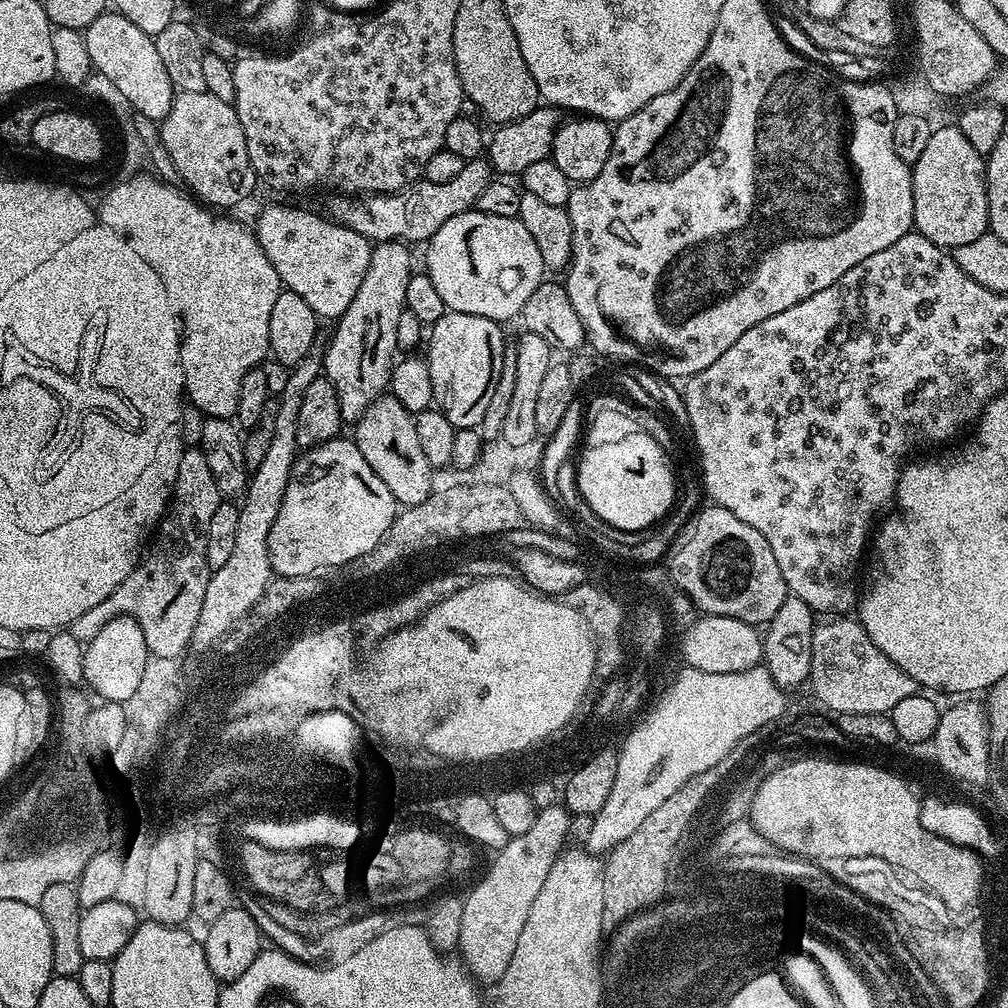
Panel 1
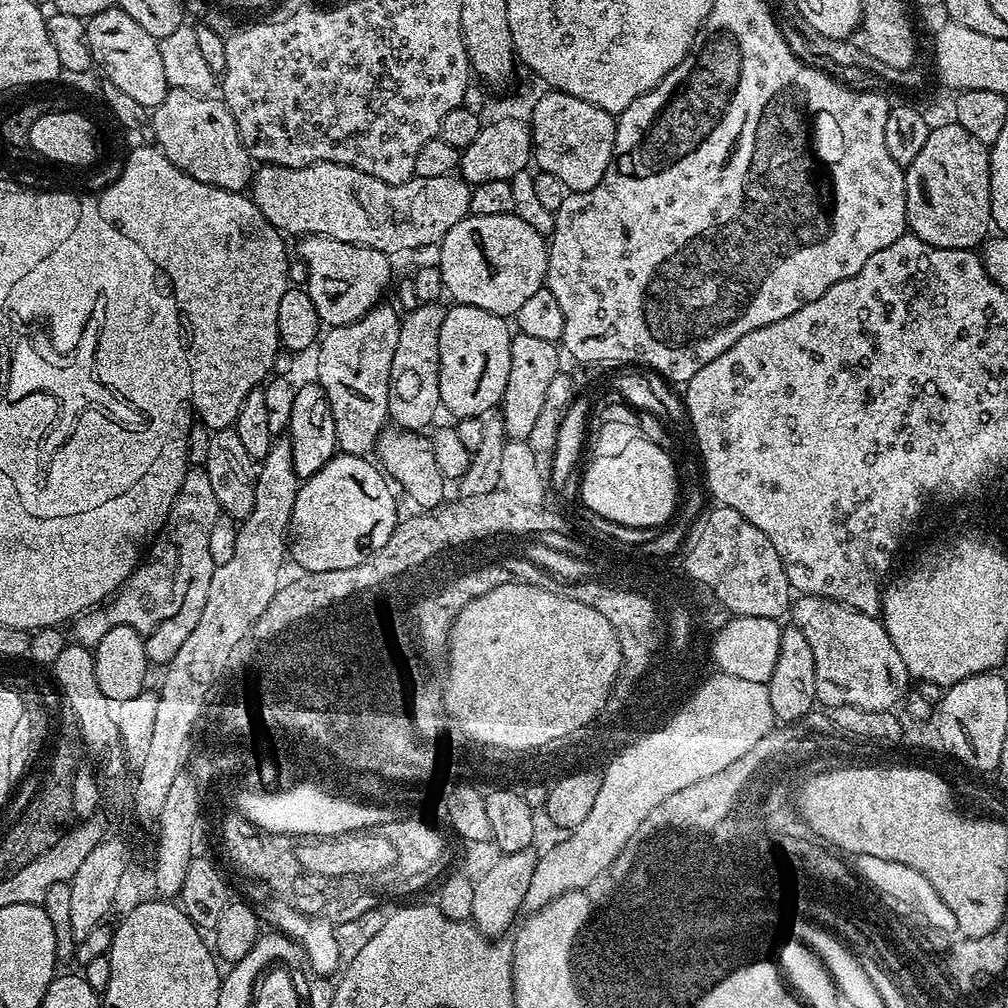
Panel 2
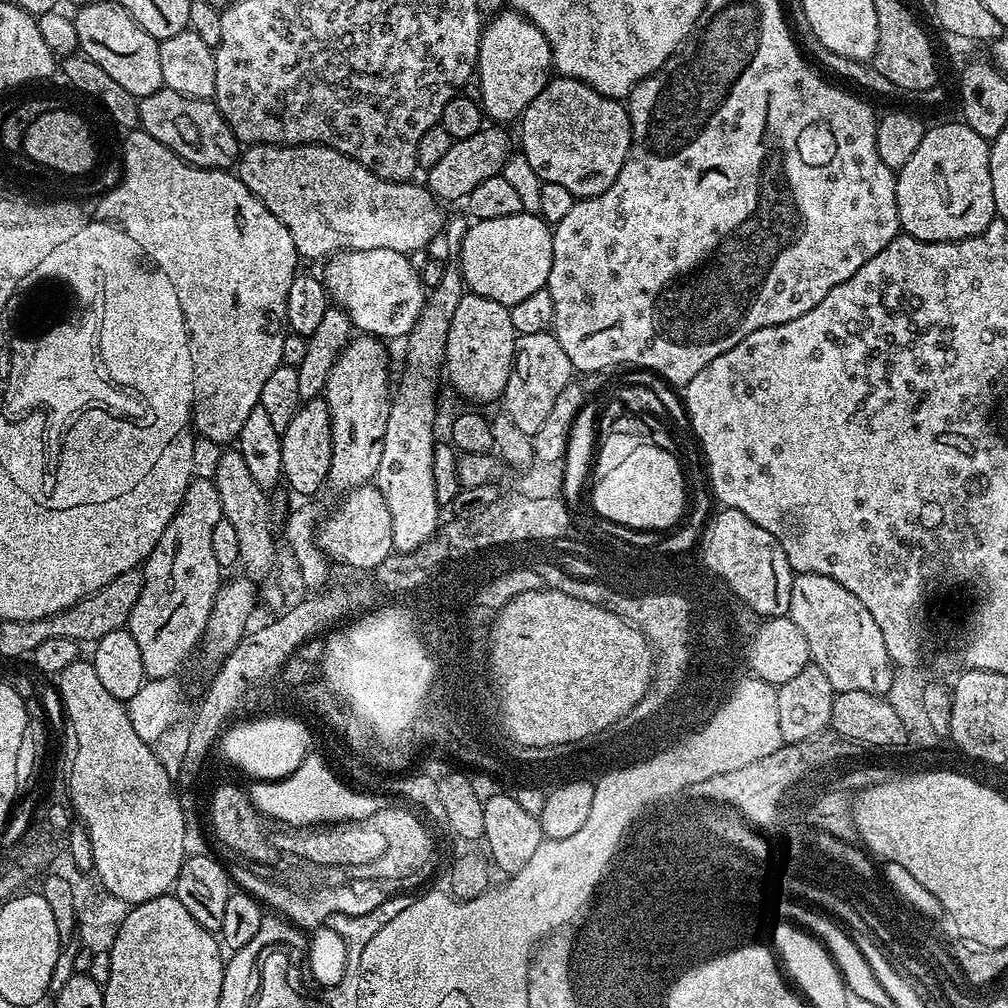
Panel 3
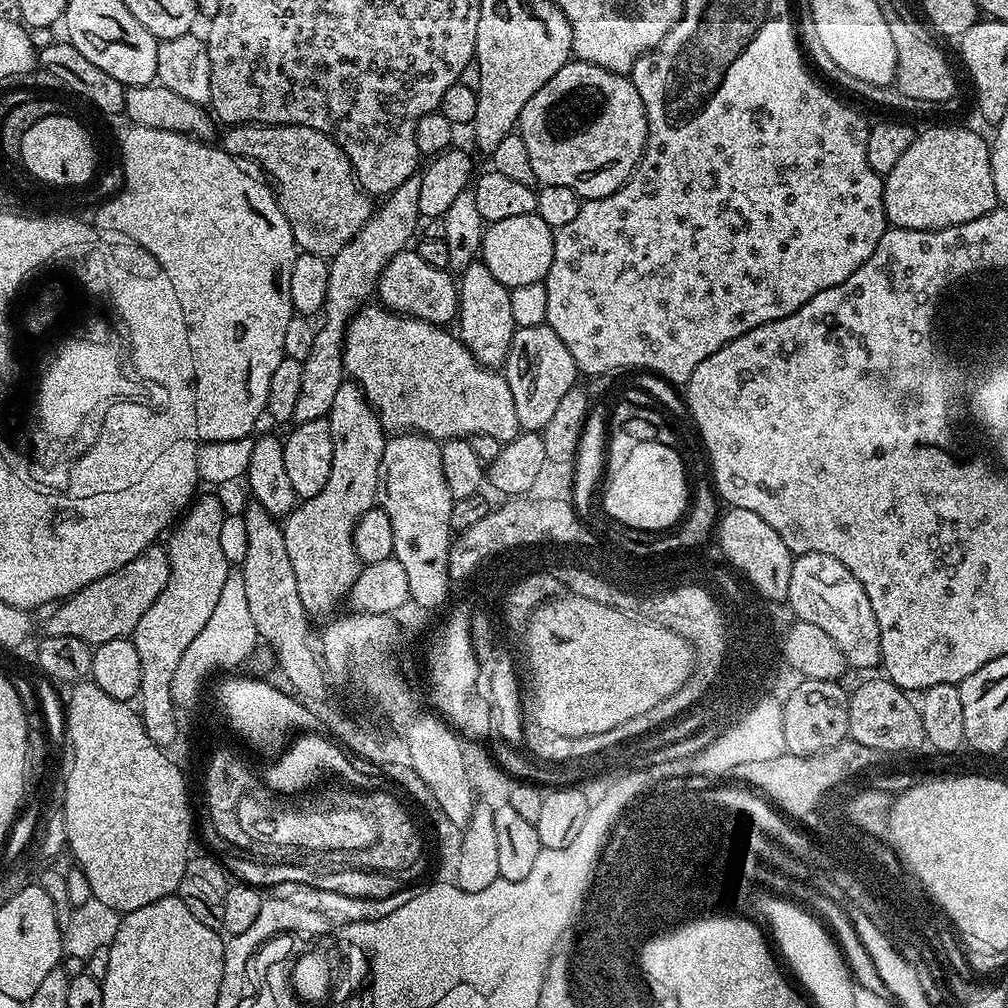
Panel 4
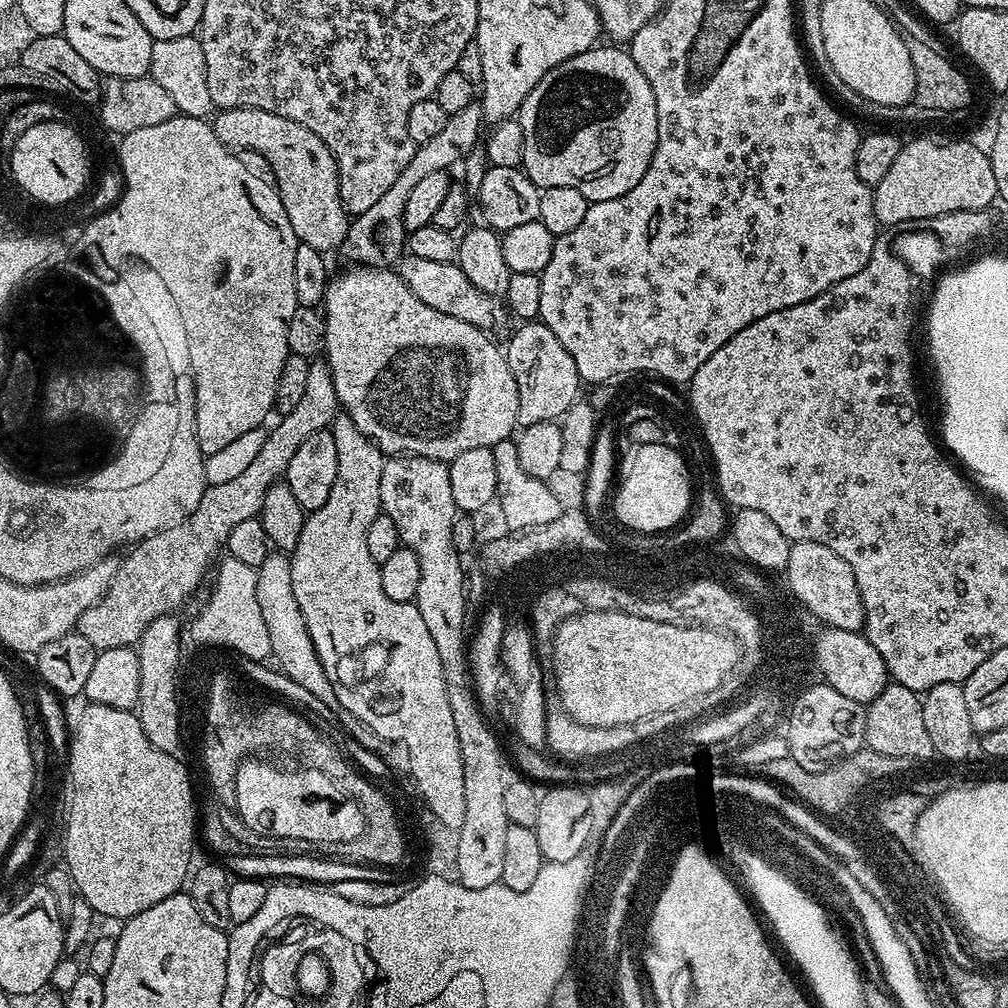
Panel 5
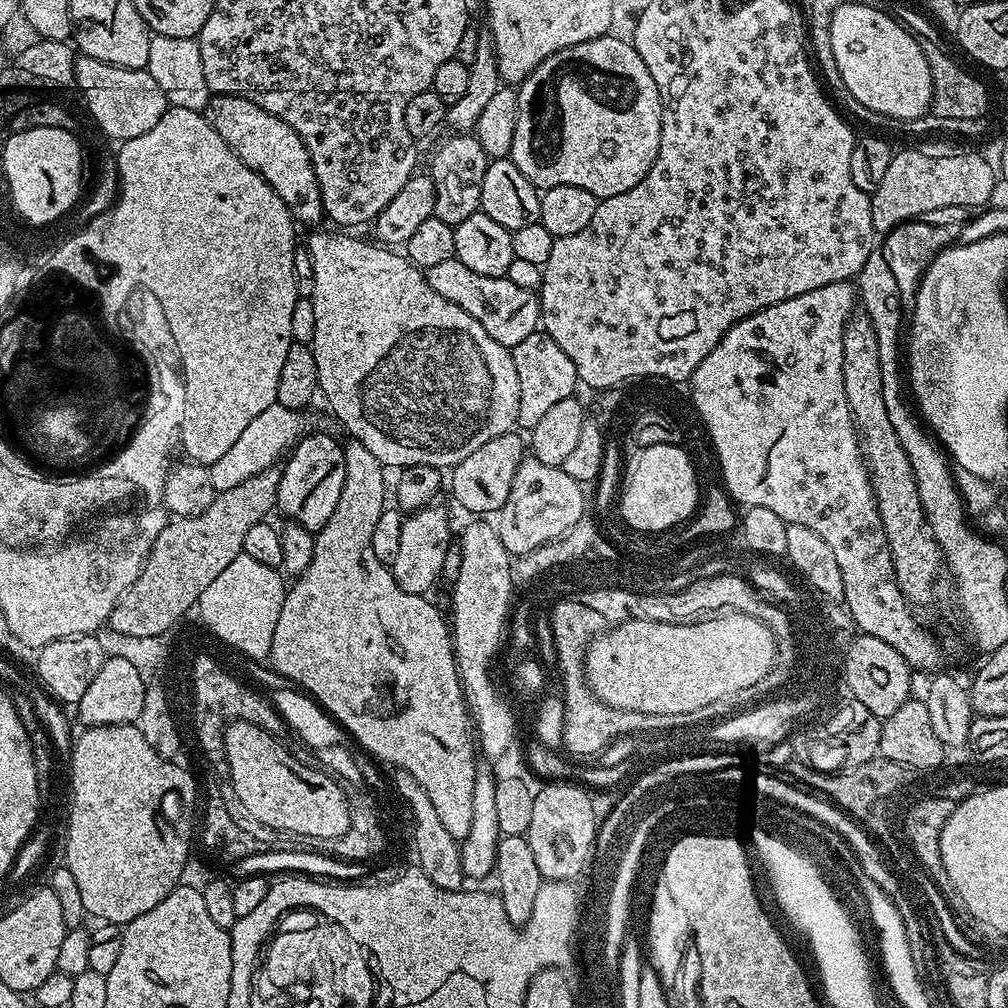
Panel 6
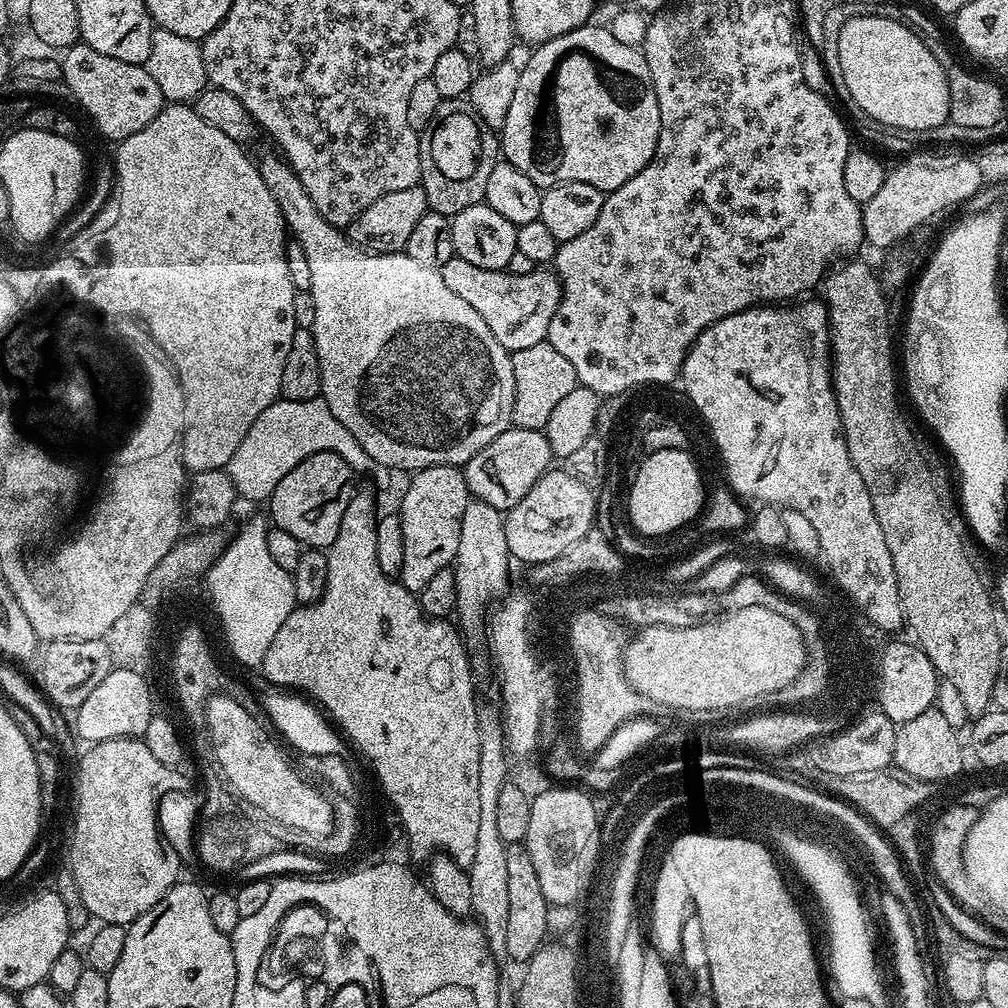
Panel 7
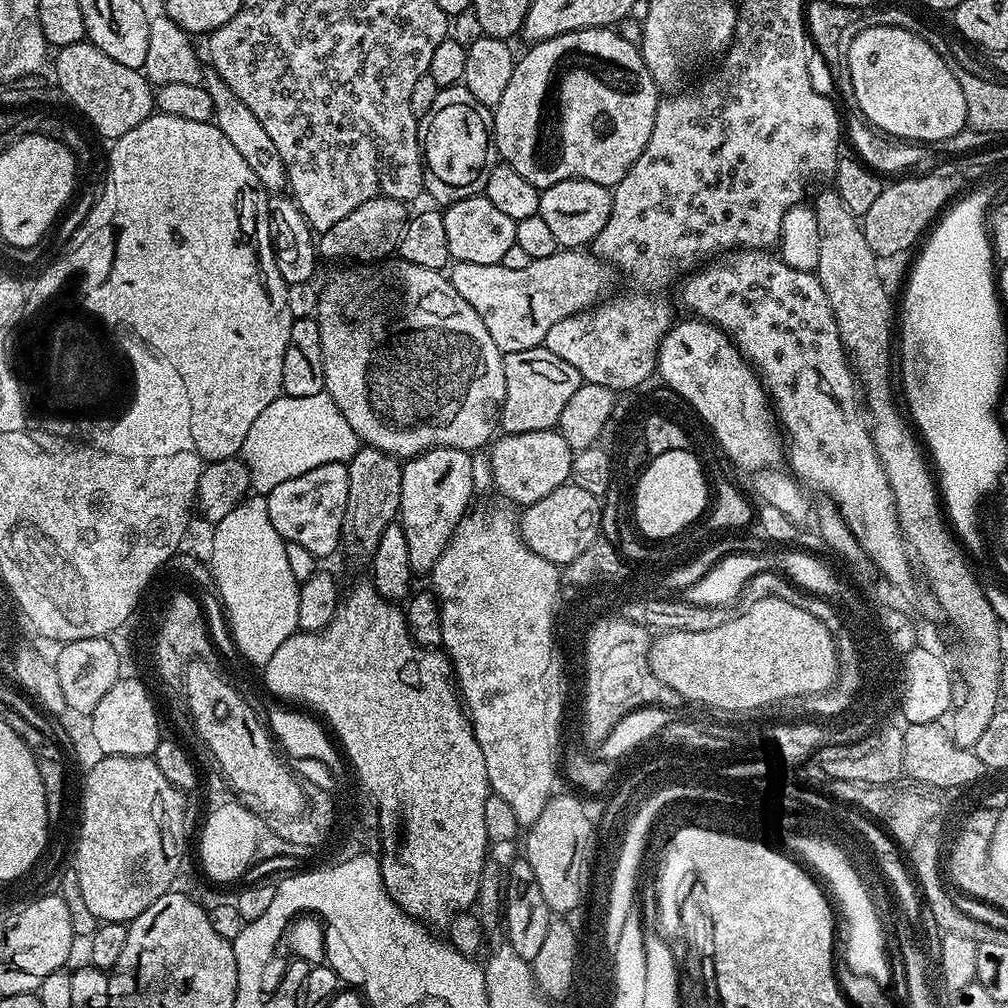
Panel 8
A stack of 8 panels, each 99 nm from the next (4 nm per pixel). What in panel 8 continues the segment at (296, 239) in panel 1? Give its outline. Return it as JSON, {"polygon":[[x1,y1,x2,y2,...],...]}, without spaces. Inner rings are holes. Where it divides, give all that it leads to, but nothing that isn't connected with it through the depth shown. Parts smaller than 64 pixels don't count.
{"polygon":[[558,250,550,254,550,258,532,260,530,266,525,266,523,270,510,270,501,264,456,262,451,265,450,279,454,290,458,290,458,294,470,302,474,314,482,318,482,326,486,326,490,338,494,338,494,346,506,353,541,347,554,322,562,322,562,318,570,318,575,312,595,308,605,298,611,297,614,292,612,287,618,281,618,273,611,264,604,263,591,251]]}

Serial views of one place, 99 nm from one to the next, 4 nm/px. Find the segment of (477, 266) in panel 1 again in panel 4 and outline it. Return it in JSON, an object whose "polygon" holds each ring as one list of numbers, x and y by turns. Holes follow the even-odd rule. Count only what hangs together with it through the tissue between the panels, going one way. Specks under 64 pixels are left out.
{"polygon":[[535,212,522,214,518,218,502,218,502,222,488,224,484,229,484,241,480,247,479,259,494,274,502,286,509,290,530,286,543,281,554,258,554,229,546,226]]}

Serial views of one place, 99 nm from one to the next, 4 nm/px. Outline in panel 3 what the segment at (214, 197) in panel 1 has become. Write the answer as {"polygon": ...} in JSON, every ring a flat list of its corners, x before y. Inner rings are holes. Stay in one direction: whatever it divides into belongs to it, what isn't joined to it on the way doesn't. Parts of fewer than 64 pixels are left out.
{"polygon":[[162,87,154,94,139,97,139,106,139,127,143,132,150,134,150,138,158,138,162,146,174,150,174,154,178,154,188,164,199,168,228,170,237,163,242,145,212,100,186,98]]}

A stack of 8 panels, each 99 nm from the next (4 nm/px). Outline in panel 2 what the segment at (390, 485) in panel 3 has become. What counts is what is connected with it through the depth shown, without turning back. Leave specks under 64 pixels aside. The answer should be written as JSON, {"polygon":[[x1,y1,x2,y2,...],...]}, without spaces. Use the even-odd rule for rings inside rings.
{"polygon":[[419,303,417,308,407,313,400,321,398,346,394,346,394,362,390,362,390,394,388,414,391,423,409,432,420,432,441,411,438,378,440,359,438,358,438,334,442,334,445,305]]}

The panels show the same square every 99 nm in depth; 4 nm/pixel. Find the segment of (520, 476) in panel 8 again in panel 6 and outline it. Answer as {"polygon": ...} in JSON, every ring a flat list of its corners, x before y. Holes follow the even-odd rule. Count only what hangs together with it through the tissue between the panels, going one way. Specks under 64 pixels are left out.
{"polygon":[[515,431,490,438,483,446,478,446,474,454,462,458,455,468,451,469,452,496,468,512,499,513,500,507,510,498,510,486,514,486,514,474,526,458,526,444,516,437]]}

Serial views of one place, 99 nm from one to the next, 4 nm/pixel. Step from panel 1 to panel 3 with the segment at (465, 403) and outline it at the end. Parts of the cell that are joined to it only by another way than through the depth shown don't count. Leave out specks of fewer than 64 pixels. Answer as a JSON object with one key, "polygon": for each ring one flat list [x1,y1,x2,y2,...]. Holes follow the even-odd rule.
{"polygon":[[466,294,454,310,444,355,446,380,468,400,492,400,504,395,517,338,508,310,507,304,471,294]]}

